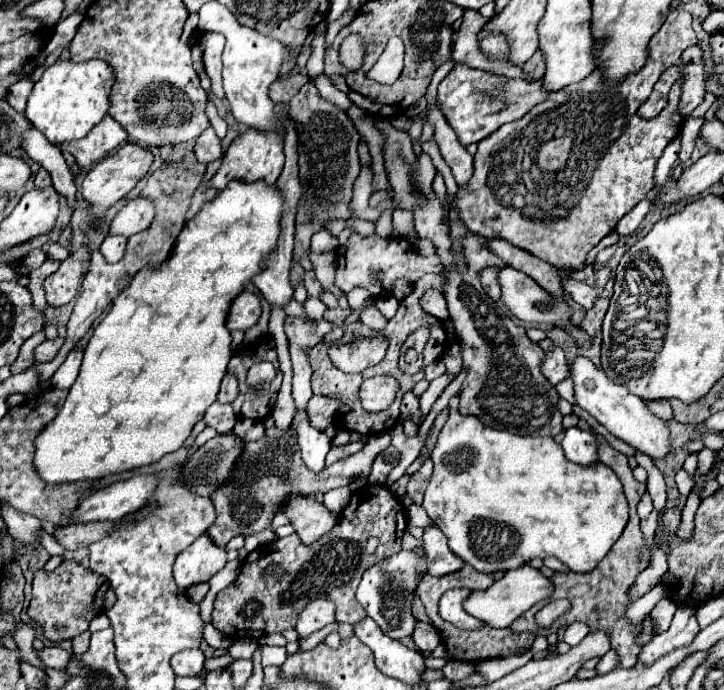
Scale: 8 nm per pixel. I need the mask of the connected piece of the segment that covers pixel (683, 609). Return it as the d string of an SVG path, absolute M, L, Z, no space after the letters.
M679 605L677 613L671 621L671 627L663 633L657 633L639 653L639 663L651 665L653 661L657 661L661 655L683 647L687 643L693 641L693 637L697 635L699 625L695 619L695 611L689 609L687 605Z

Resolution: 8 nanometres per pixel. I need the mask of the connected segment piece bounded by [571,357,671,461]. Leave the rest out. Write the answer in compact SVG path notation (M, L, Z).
M575 357L571 365L571 379L575 383L575 399L581 409L585 409L589 415L597 419L611 435L625 441L633 449L649 455L653 461L665 459L665 455L671 451L671 437L669 427L665 421L655 417L643 399L629 393L625 385L613 383L601 367L595 367L587 357Z

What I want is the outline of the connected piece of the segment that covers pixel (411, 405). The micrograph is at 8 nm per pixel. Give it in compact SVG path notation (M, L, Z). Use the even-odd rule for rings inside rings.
M409 391L404 395L400 411L401 419L411 417L412 421L416 425L420 425L422 423L421 412L419 411L419 397L415 396L413 392Z

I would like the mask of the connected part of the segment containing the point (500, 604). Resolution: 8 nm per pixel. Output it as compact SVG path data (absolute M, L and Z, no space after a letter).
M523 565L519 569L507 571L501 579L493 581L493 585L489 585L485 591L483 589L471 591L471 595L463 601L463 609L469 615L487 623L489 627L509 627L517 617L521 617L535 603L547 599L551 593L553 593L551 581L545 575L541 575L537 569Z

